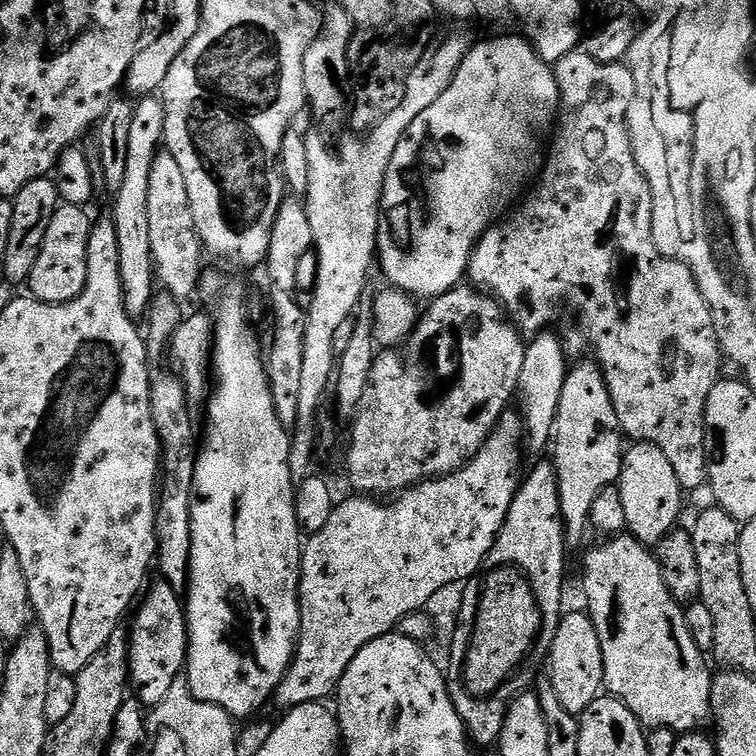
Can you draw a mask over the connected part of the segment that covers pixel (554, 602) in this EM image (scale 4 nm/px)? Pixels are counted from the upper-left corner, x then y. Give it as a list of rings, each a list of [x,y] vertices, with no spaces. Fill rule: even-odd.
[[[551,459],[533,466],[526,480],[517,487],[514,502],[507,512],[506,522],[498,538],[491,547],[490,554],[484,559],[484,568],[494,570],[504,567],[517,567],[527,577],[534,591],[535,602],[540,612],[540,632],[537,636],[532,654],[528,655],[517,669],[515,675],[504,686],[512,698],[518,697],[518,690],[528,691],[526,684],[532,674],[540,674],[536,667],[536,657],[548,656],[554,642],[558,626],[561,625],[562,594],[568,586],[566,580],[566,550],[568,550],[567,532],[561,512],[561,492],[558,490],[558,478],[555,463]]]

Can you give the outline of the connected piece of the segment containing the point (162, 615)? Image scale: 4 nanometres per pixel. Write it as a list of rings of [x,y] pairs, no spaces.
[[[164,581],[155,583],[134,620],[129,639],[129,679],[137,700],[146,708],[155,708],[169,693],[174,678],[185,669],[188,654],[186,608],[181,595]]]

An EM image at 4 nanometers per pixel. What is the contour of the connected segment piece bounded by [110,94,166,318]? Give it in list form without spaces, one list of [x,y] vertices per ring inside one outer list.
[[[159,95],[143,97],[133,107],[126,157],[126,179],[114,194],[116,202],[110,209],[114,230],[118,230],[118,266],[122,274],[124,305],[133,318],[143,317],[147,313],[158,288],[156,263],[150,250],[150,218],[146,211],[146,201],[150,190],[150,166],[154,166],[154,158],[164,139],[165,126],[166,110]]]

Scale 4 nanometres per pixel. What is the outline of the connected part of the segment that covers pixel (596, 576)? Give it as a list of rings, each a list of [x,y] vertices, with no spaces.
[[[621,534],[605,539],[604,544],[597,548],[592,548],[584,556],[584,581],[582,587],[585,590],[587,600],[587,614],[594,622],[594,630],[598,630],[598,642],[602,646],[602,658],[604,659],[604,688],[617,700],[622,701],[635,716],[640,719],[640,723],[645,729],[669,728],[676,733],[695,732],[705,727],[704,723],[709,723],[712,715],[712,677],[713,669],[708,669],[705,653],[694,646],[694,638],[690,638],[690,626],[686,626],[684,617],[684,608],[682,604],[671,596],[670,590],[666,588],[662,578],[662,566],[656,560],[655,551],[649,545],[644,544],[641,540],[636,540],[630,534]]]

